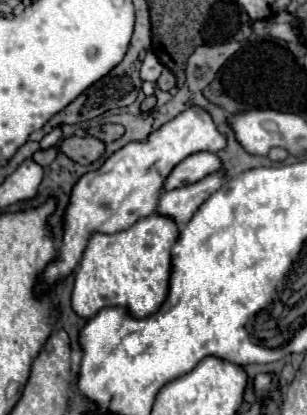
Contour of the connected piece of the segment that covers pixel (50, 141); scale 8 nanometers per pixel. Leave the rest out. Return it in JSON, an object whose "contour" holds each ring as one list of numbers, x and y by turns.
{"contour":[[54,128,50,134,46,134,40,142,40,148,42,150,48,150,48,148,54,148,58,142,62,140,62,128]]}

